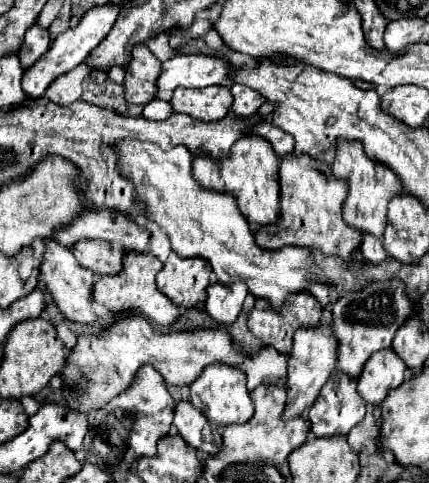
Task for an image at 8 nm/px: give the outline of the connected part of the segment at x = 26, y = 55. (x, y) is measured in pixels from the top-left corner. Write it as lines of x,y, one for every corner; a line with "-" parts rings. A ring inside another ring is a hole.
37,23
25,33
25,41
19,49
19,59
21,59
21,67
27,69
31,67
51,45
51,35
47,29
39,27

